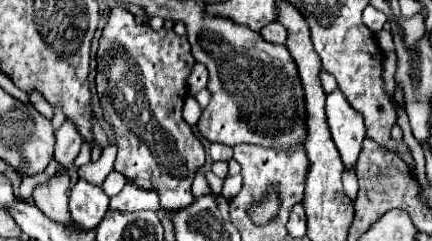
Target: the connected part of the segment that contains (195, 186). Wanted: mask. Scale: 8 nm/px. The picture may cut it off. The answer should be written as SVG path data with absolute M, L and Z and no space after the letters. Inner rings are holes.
M196 173L192 183L192 193L196 197L198 195L212 195L212 189L210 189L210 185L202 173Z

